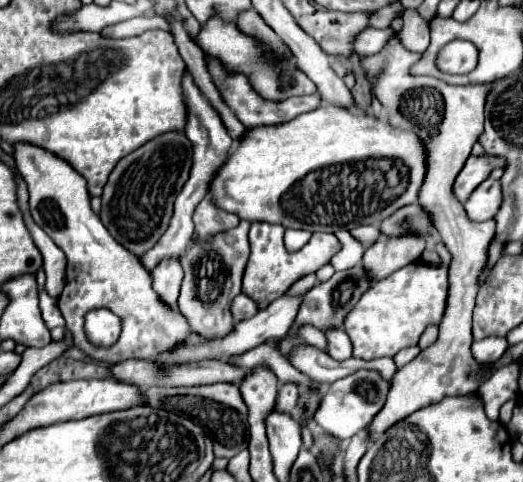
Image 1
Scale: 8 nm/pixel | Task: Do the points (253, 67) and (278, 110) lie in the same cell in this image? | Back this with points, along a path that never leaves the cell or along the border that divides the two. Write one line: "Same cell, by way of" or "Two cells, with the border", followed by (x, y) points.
Two cells, with the border (205, 54), (218, 58), (229, 70), (248, 75), (254, 89), (262, 97), (271, 100), (286, 100), (295, 96), (317, 94)

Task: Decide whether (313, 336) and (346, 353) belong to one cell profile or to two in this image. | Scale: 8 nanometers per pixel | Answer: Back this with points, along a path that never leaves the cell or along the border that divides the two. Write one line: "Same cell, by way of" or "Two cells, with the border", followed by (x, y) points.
Two cells, with the border (324, 332), (327, 341), (327, 352)

